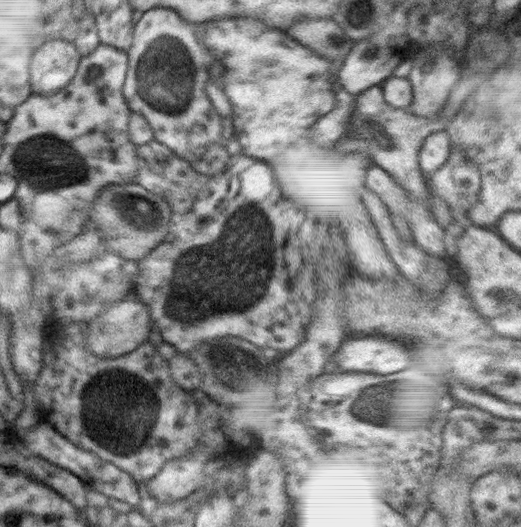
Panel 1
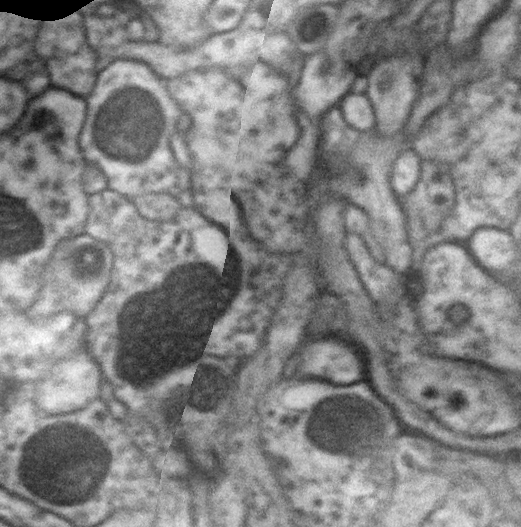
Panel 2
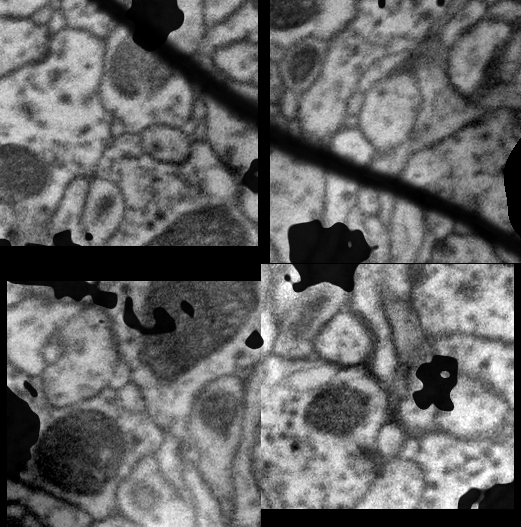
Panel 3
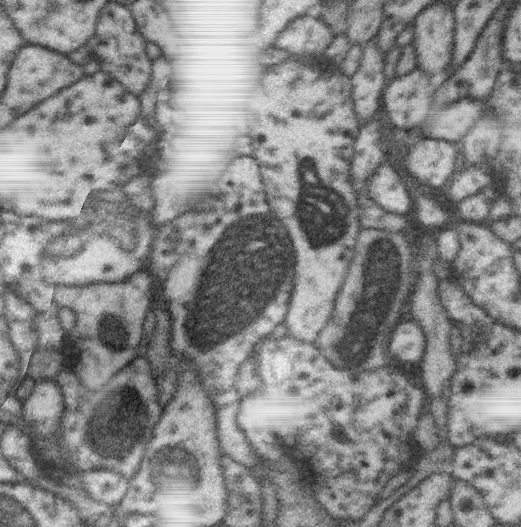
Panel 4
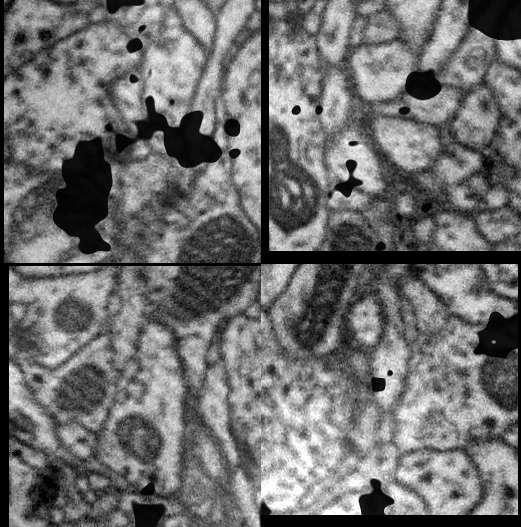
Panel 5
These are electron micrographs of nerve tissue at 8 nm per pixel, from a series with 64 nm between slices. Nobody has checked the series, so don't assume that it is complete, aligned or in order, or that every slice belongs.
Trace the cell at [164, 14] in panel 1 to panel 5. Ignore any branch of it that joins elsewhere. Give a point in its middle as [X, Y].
[173, 64]

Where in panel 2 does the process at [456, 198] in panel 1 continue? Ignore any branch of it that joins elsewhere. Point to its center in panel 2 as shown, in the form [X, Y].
[435, 193]

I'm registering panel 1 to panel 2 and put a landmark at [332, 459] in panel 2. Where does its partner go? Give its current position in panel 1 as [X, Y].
[378, 430]

